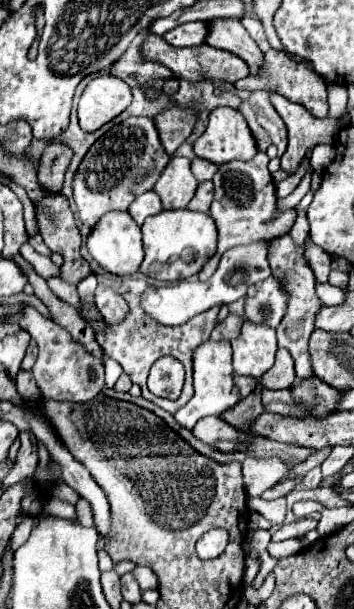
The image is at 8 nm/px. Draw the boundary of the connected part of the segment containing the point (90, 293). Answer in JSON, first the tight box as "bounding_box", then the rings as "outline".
{"bounding_box":[76,274,98,302],"outline":[[[90,274],[88,278],[84,278],[84,282],[80,282],[76,288],[78,288],[78,296],[84,298],[86,302],[94,302],[94,290],[98,286],[98,280],[94,274]]]}

